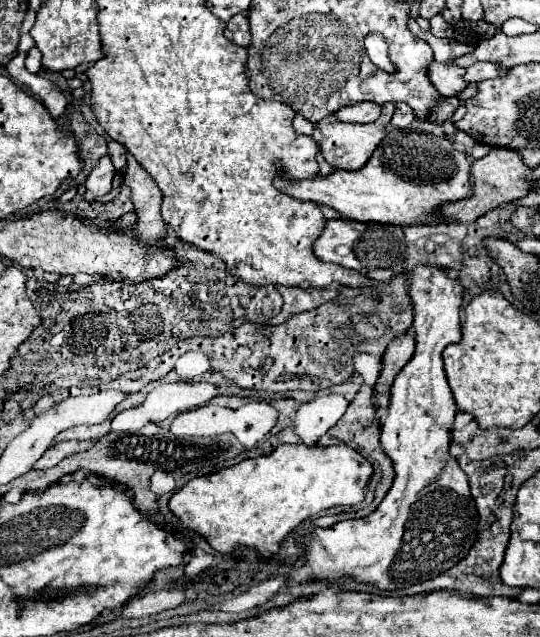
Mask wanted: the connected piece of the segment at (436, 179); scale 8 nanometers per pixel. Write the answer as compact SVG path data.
M391 129L381 139L365 167L357 171L335 169L327 177L317 175L305 181L291 181L279 169L275 185L293 199L329 205L339 211L341 217L353 221L375 221L407 227L417 223L435 223L439 217L437 205L469 197L473 193L469 169L471 157L459 151L445 135Z

